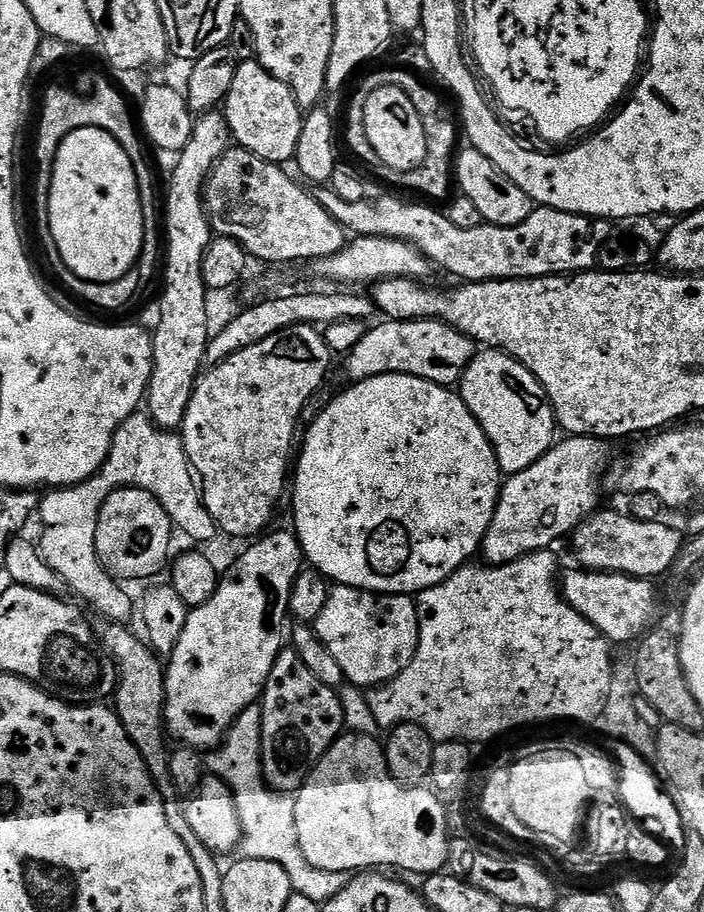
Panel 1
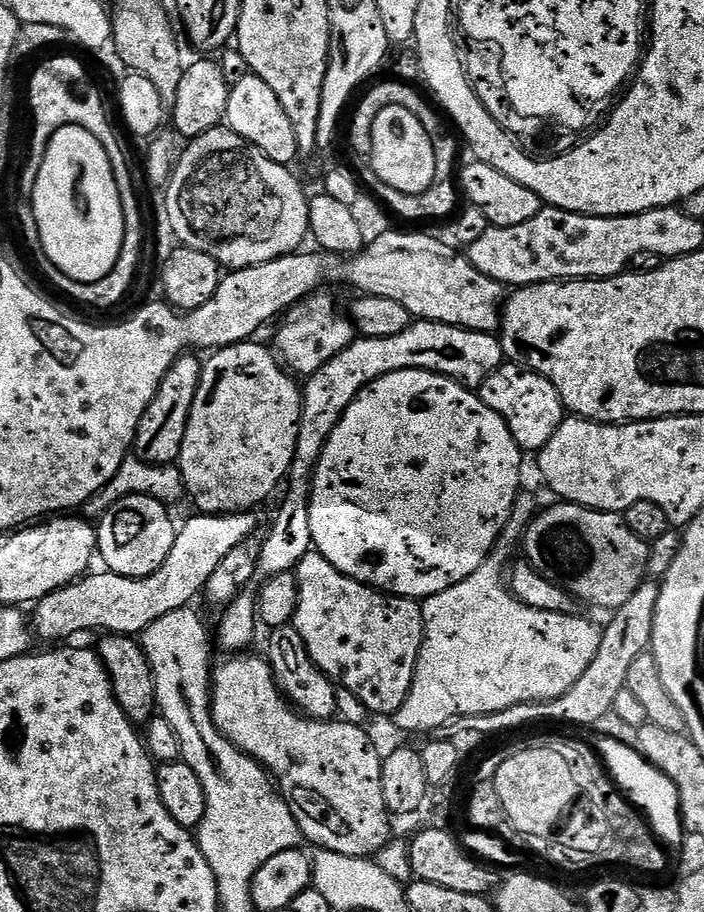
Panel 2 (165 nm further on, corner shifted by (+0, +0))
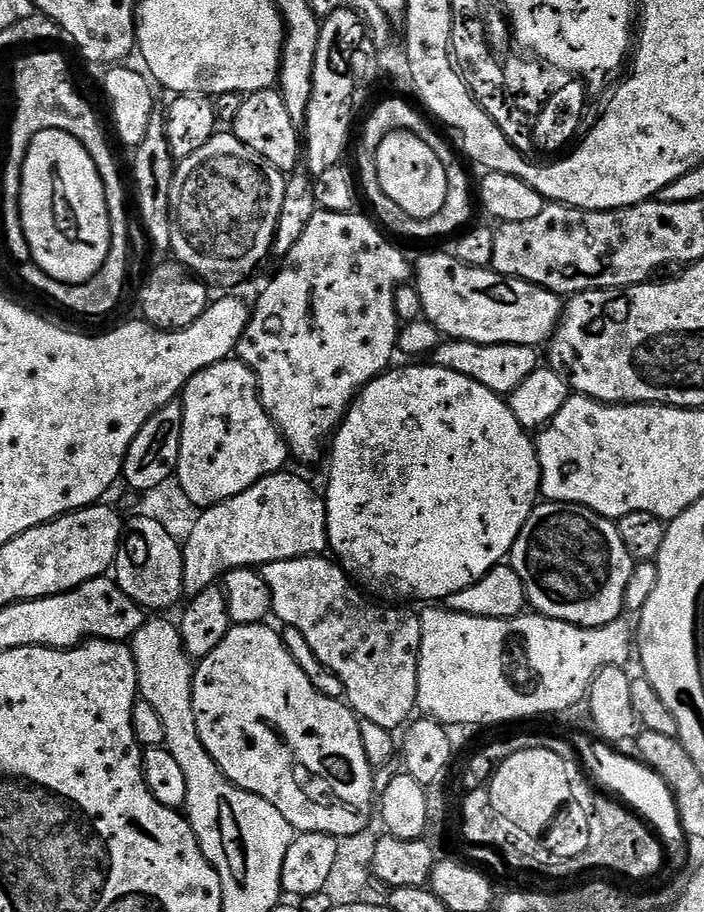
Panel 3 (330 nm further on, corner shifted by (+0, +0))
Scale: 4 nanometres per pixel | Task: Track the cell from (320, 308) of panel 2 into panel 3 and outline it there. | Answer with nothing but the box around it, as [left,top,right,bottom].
[235,211,410,464]

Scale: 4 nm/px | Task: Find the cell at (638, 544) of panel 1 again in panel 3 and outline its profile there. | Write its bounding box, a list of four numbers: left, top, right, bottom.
[510,503,633,628]

